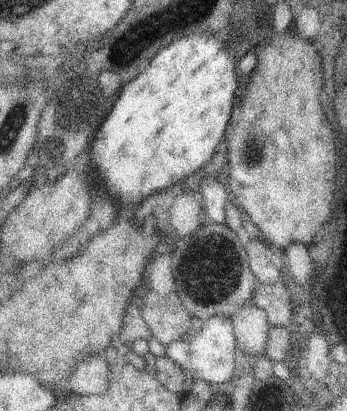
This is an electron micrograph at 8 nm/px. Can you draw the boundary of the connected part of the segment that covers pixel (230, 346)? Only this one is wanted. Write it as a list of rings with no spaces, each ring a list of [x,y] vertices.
[[[217,315],[206,321],[201,333],[193,334],[189,341],[180,340],[167,347],[167,354],[193,378],[225,384],[231,383],[237,373],[239,343],[233,318]]]

